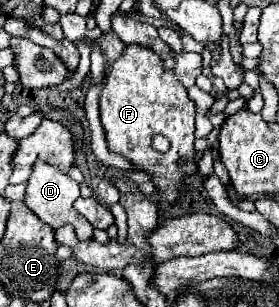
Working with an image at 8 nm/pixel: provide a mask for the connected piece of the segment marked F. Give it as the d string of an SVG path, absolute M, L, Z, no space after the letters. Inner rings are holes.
M131 43L125 47L123 55L107 67L99 95L99 109L109 151L125 155L133 165L147 171L159 189L151 199L159 209L169 207L175 199L179 199L183 179L197 169L193 159L195 103L187 97L187 89L181 87L173 71L163 67L163 59L155 51ZM155 133L169 139L171 149L167 153L157 153L151 147L151 137ZM183 157L187 163L181 165L179 161Z

